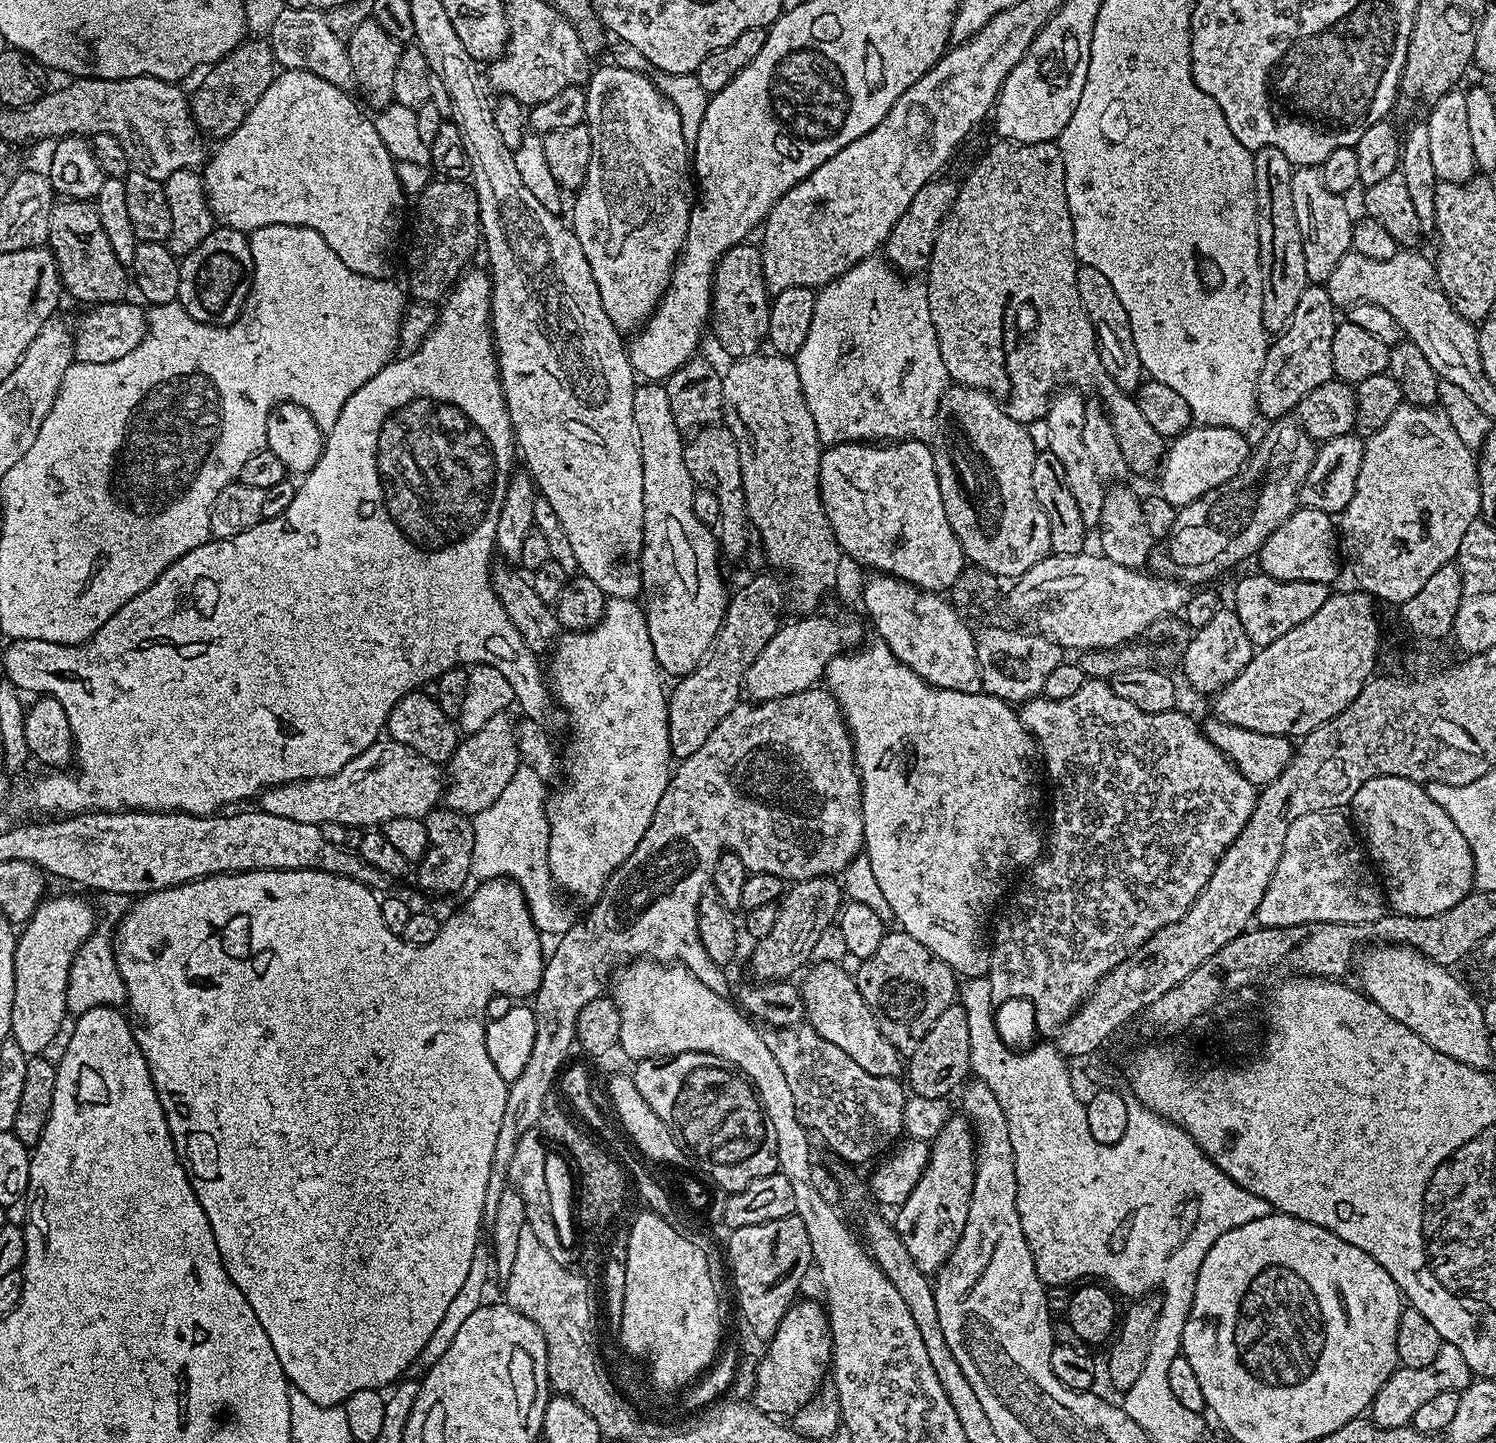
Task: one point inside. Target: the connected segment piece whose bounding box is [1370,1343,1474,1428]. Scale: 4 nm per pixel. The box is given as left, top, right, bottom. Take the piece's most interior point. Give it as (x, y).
(1408, 1389)

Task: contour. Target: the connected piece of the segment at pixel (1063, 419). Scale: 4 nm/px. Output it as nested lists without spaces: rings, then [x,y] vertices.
[[[1072,386],[1065,387],[1063,390],[1057,391],[1053,395],[1052,405],[1048,408],[1046,417],[1048,444],[1046,444],[1046,448],[1047,451],[1054,454],[1054,458],[1058,458],[1058,462],[1062,462],[1062,466],[1066,470],[1066,478],[1070,482],[1074,502],[1078,502],[1078,510],[1082,513],[1082,522],[1086,526],[1096,526],[1100,523],[1106,484],[1100,479],[1098,470],[1094,470],[1094,462],[1090,459],[1090,454],[1082,439],[1085,397]]]

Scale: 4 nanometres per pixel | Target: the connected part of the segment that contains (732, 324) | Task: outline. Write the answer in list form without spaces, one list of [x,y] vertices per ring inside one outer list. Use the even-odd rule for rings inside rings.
[[[755,243],[736,244],[722,254],[712,275],[710,332],[732,360],[755,356],[765,347],[770,322],[770,293],[762,274],[762,254]]]

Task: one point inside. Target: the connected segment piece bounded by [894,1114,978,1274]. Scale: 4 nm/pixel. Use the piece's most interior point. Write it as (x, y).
(930, 1222)

